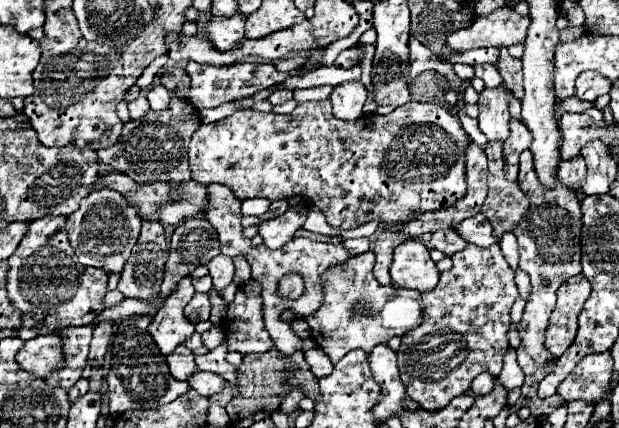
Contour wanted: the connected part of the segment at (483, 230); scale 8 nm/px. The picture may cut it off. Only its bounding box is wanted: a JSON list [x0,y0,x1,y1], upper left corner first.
[456,214,500,246]

